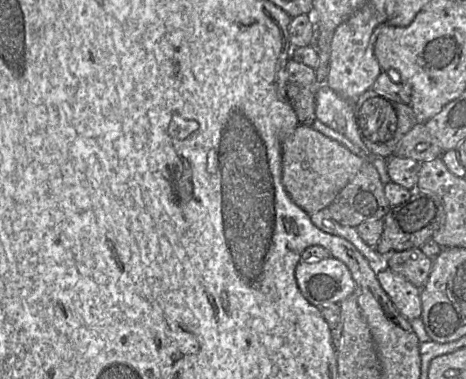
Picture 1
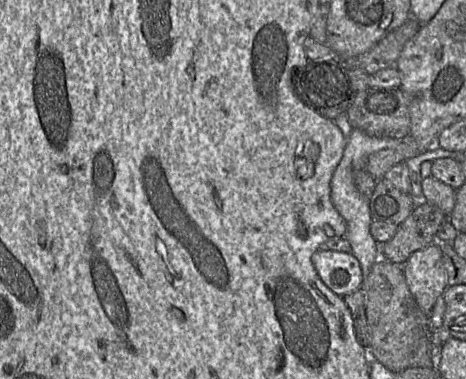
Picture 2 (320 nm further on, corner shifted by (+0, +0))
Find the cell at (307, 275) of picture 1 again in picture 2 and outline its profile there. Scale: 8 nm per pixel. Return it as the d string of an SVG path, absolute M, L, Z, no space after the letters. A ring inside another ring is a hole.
M317 250L312 263L324 284L340 297L361 288L364 282L360 263L352 253Z

